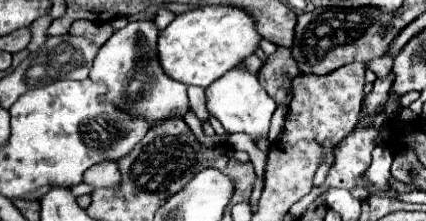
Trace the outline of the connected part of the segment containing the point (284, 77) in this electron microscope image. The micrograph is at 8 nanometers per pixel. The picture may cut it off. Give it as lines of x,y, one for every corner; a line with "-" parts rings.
278,48
266,58
260,70
260,84
278,106
288,108
292,100
292,80
298,76
298,66
290,54
290,48

